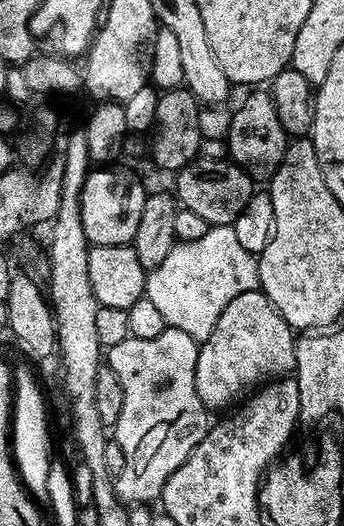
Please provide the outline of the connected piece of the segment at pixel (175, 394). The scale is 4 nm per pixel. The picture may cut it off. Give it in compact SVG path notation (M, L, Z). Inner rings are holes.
M165 328L162 336L154 336L154 340L138 340L129 337L122 344L107 347L106 365L122 380L122 416L118 416L114 427L114 440L121 446L125 457L125 467L114 478L116 494L125 504L157 501L170 476L194 452L194 448L206 436L210 425L210 411L202 404L198 396L198 388L194 388L194 372L198 364L200 347L186 332Z

